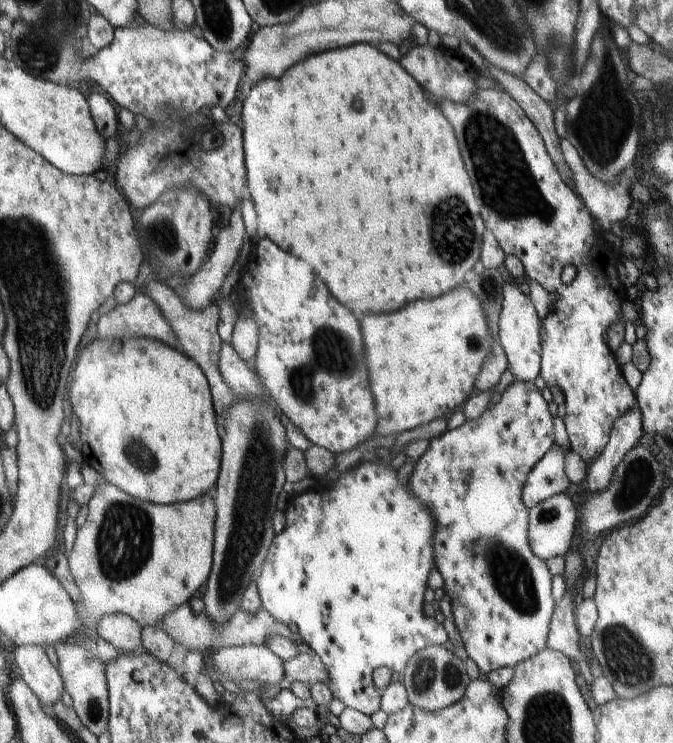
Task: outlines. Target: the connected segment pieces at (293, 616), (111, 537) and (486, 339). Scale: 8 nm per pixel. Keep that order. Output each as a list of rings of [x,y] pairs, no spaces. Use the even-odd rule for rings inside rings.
[[[369,456],[353,469],[340,473],[340,478],[333,482],[332,488],[320,487],[315,484],[304,491],[303,494],[290,495],[283,510],[286,517],[286,527],[282,533],[274,536],[266,560],[260,568],[259,577],[256,579],[262,607],[280,622],[287,624],[294,622],[298,626],[302,639],[322,660],[322,664],[328,676],[330,676],[328,680],[330,680],[329,689],[332,696],[338,698],[345,708],[356,709],[366,716],[371,716],[381,709],[381,692],[374,686],[373,682],[374,670],[386,667],[392,672],[402,674],[408,666],[408,660],[416,652],[420,652],[423,648],[429,646],[442,646],[446,644],[446,640],[449,640],[444,625],[440,624],[436,618],[429,618],[424,614],[424,592],[428,588],[428,576],[430,576],[432,568],[436,568],[434,546],[432,546],[434,518],[432,518],[430,510],[410,492],[408,483],[402,482],[398,475],[398,470],[394,470],[390,463],[388,464],[384,460],[378,461]]]
[[[107,481],[97,486],[94,496],[87,504],[84,525],[77,529],[74,548],[64,554],[68,558],[70,572],[80,590],[80,600],[75,602],[82,620],[82,636],[68,640],[70,645],[93,648],[96,639],[96,624],[102,616],[126,613],[139,626],[162,626],[164,616],[199,595],[198,590],[210,576],[213,556],[213,538],[216,522],[216,504],[213,493],[198,496],[188,502],[157,505],[128,496]]]
[[[464,284],[452,288],[440,298],[411,302],[398,312],[366,314],[360,320],[360,330],[364,338],[370,394],[378,416],[376,435],[381,436],[398,435],[404,430],[418,428],[436,418],[444,418],[462,406],[472,394],[474,382],[482,370],[482,364],[491,355],[494,344],[486,322],[486,312],[482,310],[480,300]]]

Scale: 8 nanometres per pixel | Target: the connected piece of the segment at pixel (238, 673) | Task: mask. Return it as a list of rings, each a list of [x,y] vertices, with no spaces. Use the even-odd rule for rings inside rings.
[[[267,646],[222,647],[204,659],[206,676],[218,687],[244,679],[271,685],[284,680],[284,661]]]

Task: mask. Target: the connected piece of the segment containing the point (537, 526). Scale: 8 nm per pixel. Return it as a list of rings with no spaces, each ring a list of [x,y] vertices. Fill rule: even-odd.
[[[565,493],[551,496],[548,500],[529,509],[528,540],[532,552],[546,561],[555,556],[565,556],[574,542],[574,532],[578,530],[579,513],[572,499]]]

